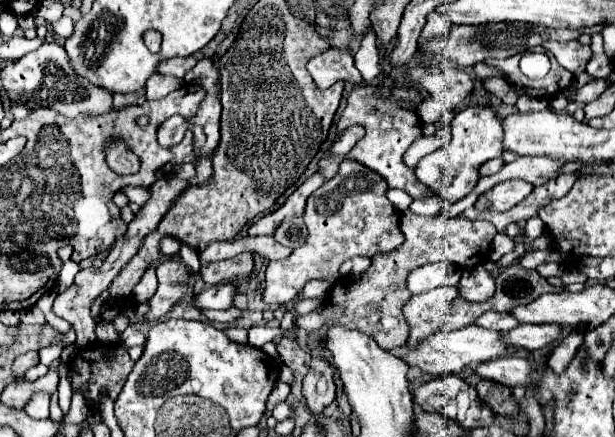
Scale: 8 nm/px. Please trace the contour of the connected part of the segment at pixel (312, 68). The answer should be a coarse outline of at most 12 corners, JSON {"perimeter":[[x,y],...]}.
{"perimeter":[[339,47],[313,57],[307,71],[321,89],[335,81],[361,85],[349,51]]}

